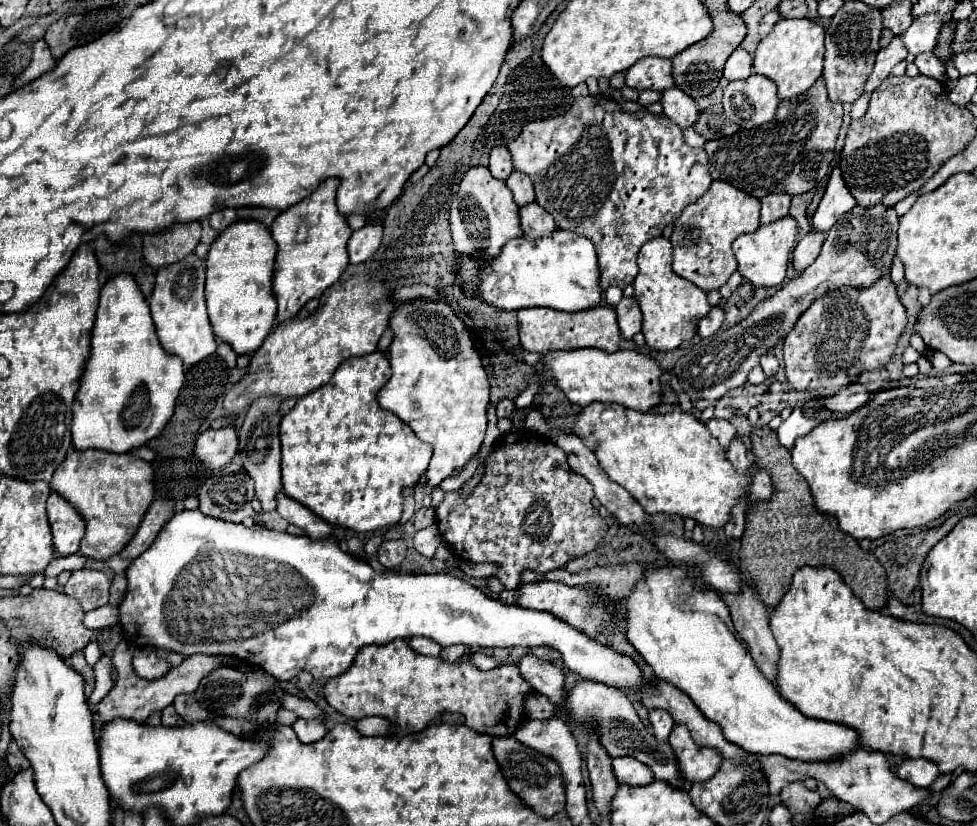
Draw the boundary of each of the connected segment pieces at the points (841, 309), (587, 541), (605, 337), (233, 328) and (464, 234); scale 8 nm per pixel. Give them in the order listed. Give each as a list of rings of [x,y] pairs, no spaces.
[[[883,276],[883,280],[877,280],[871,288],[865,290],[851,290],[841,288],[825,298],[817,300],[817,304],[811,304],[807,312],[797,320],[795,328],[787,334],[783,342],[783,362],[785,362],[785,374],[787,384],[795,392],[811,392],[815,394],[815,400],[825,400],[827,396],[833,396],[853,384],[863,372],[869,370],[881,370],[891,360],[899,338],[905,334],[907,326],[907,312],[903,304],[899,302],[895,294],[895,284],[889,276]]]
[[[529,430],[509,432],[509,436],[503,436],[503,440],[501,440],[499,444],[495,444],[493,452],[485,458],[483,468],[485,468],[485,472],[483,472],[483,476],[481,476],[481,482],[479,482],[471,492],[467,492],[467,494],[465,494],[463,490],[445,492],[443,502],[441,502],[441,504],[437,506],[437,510],[435,510],[435,516],[437,516],[439,532],[441,532],[441,536],[445,538],[447,546],[451,548],[451,552],[453,552],[457,558],[469,560],[469,562],[495,562],[495,564],[499,564],[499,580],[505,588],[515,590],[515,588],[519,586],[519,582],[521,582],[521,572],[523,572],[523,570],[549,572],[549,570],[553,570],[553,568],[559,568],[559,566],[567,564],[569,560],[573,560],[573,558],[577,558],[577,556],[583,556],[583,554],[595,550],[595,548],[601,544],[601,540],[605,538],[605,534],[607,534],[607,522],[605,522],[605,520],[599,516],[599,512],[591,506],[591,498],[595,496],[595,494],[593,494],[593,488],[589,486],[589,482],[587,482],[583,476],[571,472],[571,468],[569,468],[569,464],[567,464],[567,456],[563,454],[563,450],[561,450],[559,446],[551,444],[549,440],[543,442],[539,436],[535,436],[535,434],[529,432]]]
[[[603,304],[581,312],[559,312],[547,308],[523,308],[517,312],[519,340],[525,350],[545,354],[549,350],[575,350],[575,348],[599,348],[605,352],[617,352],[621,332],[617,326],[615,308]]]
[[[237,220],[223,230],[207,254],[205,298],[213,332],[237,354],[255,352],[273,330],[277,300],[273,294],[273,262],[277,244],[265,224],[257,220]]]
[[[481,164],[471,166],[465,172],[465,176],[459,182],[459,190],[457,190],[457,196],[455,196],[449,212],[451,212],[451,234],[453,234],[453,244],[455,244],[457,254],[473,254],[473,256],[481,256],[481,258],[495,258],[507,240],[521,236],[519,206],[513,202],[513,194],[507,188],[507,184],[503,180],[493,178],[493,174],[489,172],[487,166],[481,166]]]

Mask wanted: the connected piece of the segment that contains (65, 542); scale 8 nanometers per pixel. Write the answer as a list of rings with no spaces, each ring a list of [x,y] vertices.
[[[51,492],[47,500],[47,516],[53,534],[53,546],[59,556],[79,552],[79,544],[85,536],[85,522],[81,514],[59,494]]]

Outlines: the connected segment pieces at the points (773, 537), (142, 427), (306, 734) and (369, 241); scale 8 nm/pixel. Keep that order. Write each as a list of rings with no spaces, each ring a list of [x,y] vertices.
[[[755,428],[751,432],[751,446],[751,452],[755,454],[755,466],[767,470],[773,480],[773,494],[769,500],[749,504],[747,508],[745,532],[741,536],[739,548],[739,566],[753,582],[765,606],[775,606],[779,596],[787,592],[793,572],[809,564],[833,568],[843,576],[843,582],[867,608],[879,610],[887,600],[887,582],[879,560],[871,552],[863,552],[855,538],[841,532],[837,520],[831,514],[823,514],[815,508],[805,478],[793,468],[789,450],[781,448],[773,430]]]
[[[117,274],[101,288],[91,352],[73,402],[73,446],[129,452],[155,438],[169,422],[183,386],[183,362],[159,344],[149,304],[131,274]]]
[[[298,718],[293,724],[293,730],[301,742],[316,742],[325,736],[326,728],[321,721]]]
[[[369,222],[363,228],[355,230],[353,236],[349,238],[349,262],[363,262],[367,260],[381,244],[383,238],[383,224],[379,222]]]

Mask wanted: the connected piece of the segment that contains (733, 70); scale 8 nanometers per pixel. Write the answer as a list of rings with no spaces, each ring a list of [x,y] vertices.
[[[737,48],[729,56],[729,60],[725,62],[723,76],[727,80],[745,80],[751,74],[753,74],[753,58],[751,58],[751,54],[745,52],[743,48]]]

